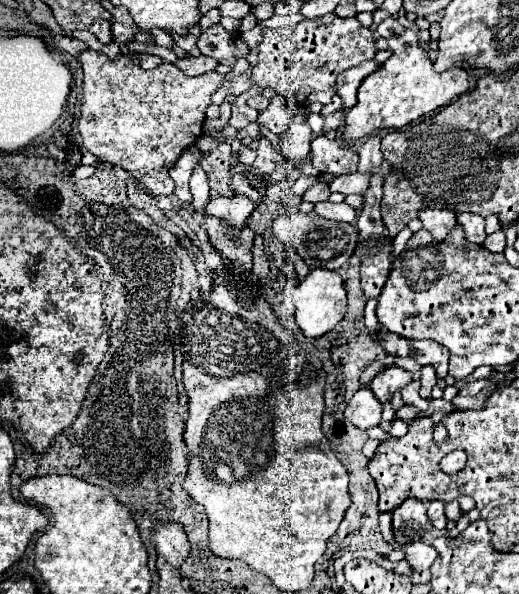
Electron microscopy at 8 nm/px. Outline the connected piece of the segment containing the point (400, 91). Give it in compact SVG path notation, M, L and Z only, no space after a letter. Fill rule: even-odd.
M386 18L376 32L380 38L386 40L392 56L376 72L372 72L372 76L366 76L362 80L358 88L358 102L346 112L346 142L356 142L384 128L404 128L406 124L426 114L434 114L440 106L454 102L460 94L468 90L466 70L450 68L438 74L432 66L428 52L418 44L414 30L400 26L394 18Z

